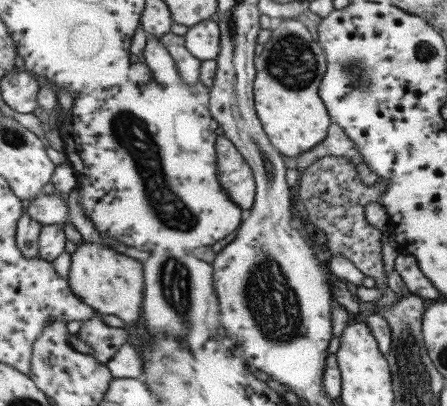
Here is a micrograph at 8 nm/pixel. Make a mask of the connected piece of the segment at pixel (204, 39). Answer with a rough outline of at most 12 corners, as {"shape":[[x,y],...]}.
{"shape":[[215,21],[189,28],[189,52],[202,61],[221,53],[221,29]]}

